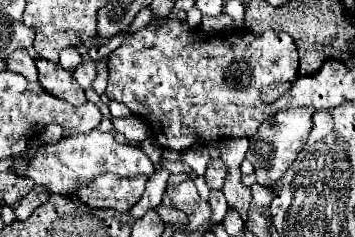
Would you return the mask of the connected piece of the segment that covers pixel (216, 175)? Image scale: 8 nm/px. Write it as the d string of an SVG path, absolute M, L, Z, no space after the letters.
M211 159L207 163L207 171L205 171L205 181L209 185L209 189L223 189L223 181L227 175L227 167L221 159Z

